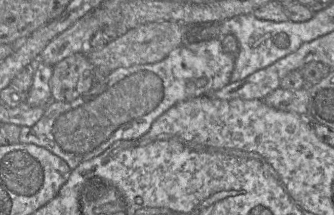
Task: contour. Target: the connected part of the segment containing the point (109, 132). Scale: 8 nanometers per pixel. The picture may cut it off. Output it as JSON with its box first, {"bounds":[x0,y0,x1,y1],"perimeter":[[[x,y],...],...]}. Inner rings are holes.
{"bounds":[20,38,235,170],"perimeter":[[[214,38],[184,43],[153,64],[117,68],[72,102],[52,100],[35,125],[21,126],[20,142],[46,148],[73,170],[117,141],[142,137],[159,116],[177,103],[223,88],[230,83],[235,58],[223,50],[220,38]]]}

